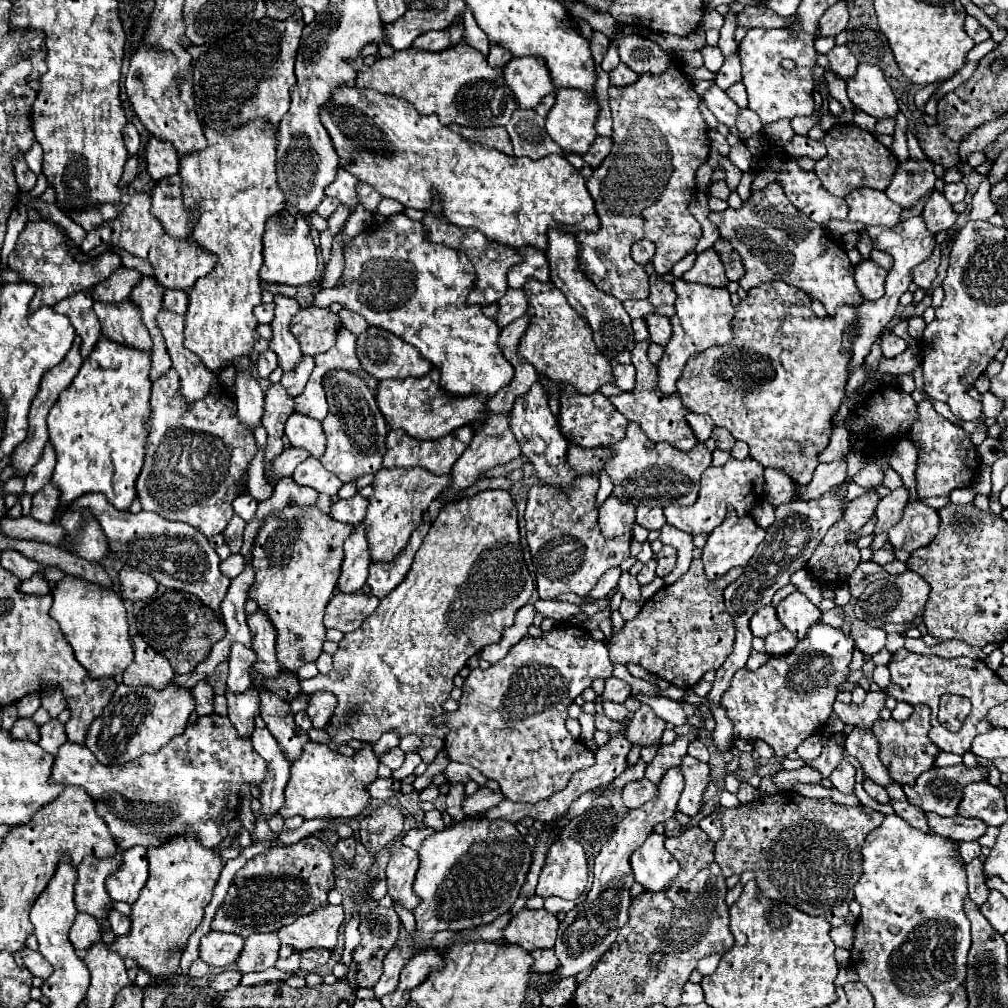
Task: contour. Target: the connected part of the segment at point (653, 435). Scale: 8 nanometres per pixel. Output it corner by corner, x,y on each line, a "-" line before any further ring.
648,341
644,343
636,343
634,351
632,351
632,365
636,367
636,387
630,393
622,393
618,397
610,397
610,401
614,403
614,407
628,419
634,421
642,427
642,431
646,433
646,437
652,443
658,441
666,441
672,447
680,449
680,451
692,451
698,445
698,439
694,435
694,431
690,429
688,421
686,421
686,413
688,409
682,405
682,399
678,395
674,397
666,397
660,389
658,389
658,369
656,365
652,365
648,361

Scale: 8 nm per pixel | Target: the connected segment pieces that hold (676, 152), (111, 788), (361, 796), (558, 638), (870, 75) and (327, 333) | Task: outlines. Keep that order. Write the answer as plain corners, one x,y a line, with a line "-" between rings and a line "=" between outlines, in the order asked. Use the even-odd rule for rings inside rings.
672,61
672,65
662,73
640,75
638,81
628,87
610,87
610,109
614,119
612,153
586,181
602,225
596,232
578,232
577,241
582,243
578,243
578,247
581,247
580,262
588,278
604,293
610,293
620,301
646,299
650,289
648,273
632,259
630,249
636,241
650,239
656,245
654,265
658,275
668,273
676,261
694,251
702,229
700,223
690,215
688,203
694,193
694,173
708,159
710,143
706,123
698,111
698,95
692,89
692,81
682,75
682,65
678,61
=
212,713
210,717
198,717
196,723
188,723
186,731
162,747
160,753
142,755
120,767
106,767
98,763
90,749
64,743
56,755
50,781
62,785
82,785
94,797
96,809
108,823
110,833
120,849
130,849
134,845
160,847
186,831
196,835
202,847
216,849
228,837
228,823
238,815
238,787
242,783
260,785
266,775
268,763
254,751
252,739
240,737
226,715
=
306,743
302,757
290,769
290,781
284,789
284,805
280,815
284,819
300,815
304,819
352,819
364,813
372,797
368,785
378,777
378,759
372,751
372,745
360,749
354,757
344,757
326,749
320,743
=
558,623
554,629
544,631
540,637
522,637
504,659
490,669
472,669
462,685
460,709
442,717
442,723
450,727
444,739
448,757
458,763
476,767
482,775
496,781
502,793
510,801
538,803
548,799
556,791
562,791
570,777
594,765
594,753
566,729
566,717
570,703
592,685
594,679
608,679
612,675
612,663
604,641
596,641
590,633
574,623
=
858,65
856,77
848,81
848,97
858,109
878,121
894,119
898,115
896,97
876,65
=
328,307
300,309
290,323
290,331
298,339
302,353
312,357
334,347
338,331
340,331
338,327
342,327
342,321

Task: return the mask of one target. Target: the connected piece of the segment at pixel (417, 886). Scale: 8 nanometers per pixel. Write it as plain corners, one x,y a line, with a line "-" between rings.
476,815
476,817
466,817
464,821
452,823
450,827
446,827
446,831
432,833
430,837
426,837
418,849
418,855
420,855
420,867
418,867
416,881
414,881
414,893
418,893
418,897
422,897
422,905
414,911
418,935
416,937
408,935
404,939
398,939
396,947
386,955
384,973
382,973
380,981
374,985
374,993
378,999
392,993
398,987
400,969
406,965
408,957
412,957
414,951
418,951
418,949
414,949
414,945
426,947
426,945
430,945
432,935
438,931
474,929
480,925
488,925
496,917
506,913
512,907
512,903
518,899
522,881
526,879
526,873
530,867
532,849
528,847
528,843
524,841
524,837
516,829
516,825
512,825
510,821
488,819
488,817

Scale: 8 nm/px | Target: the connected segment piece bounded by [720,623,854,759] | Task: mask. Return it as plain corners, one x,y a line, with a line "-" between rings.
818,623
812,625
802,641
798,645
782,655
774,657
768,663
764,663
756,671
746,671
740,669
730,683
730,689
724,693
720,705
726,709
726,715
734,723
734,737
744,739
744,741
766,741
778,759
786,757
790,751
794,751
806,737
814,735
820,727
826,725
826,721
832,715
832,705
838,695
838,687
848,681
850,675
850,659
854,651
854,639
850,633

